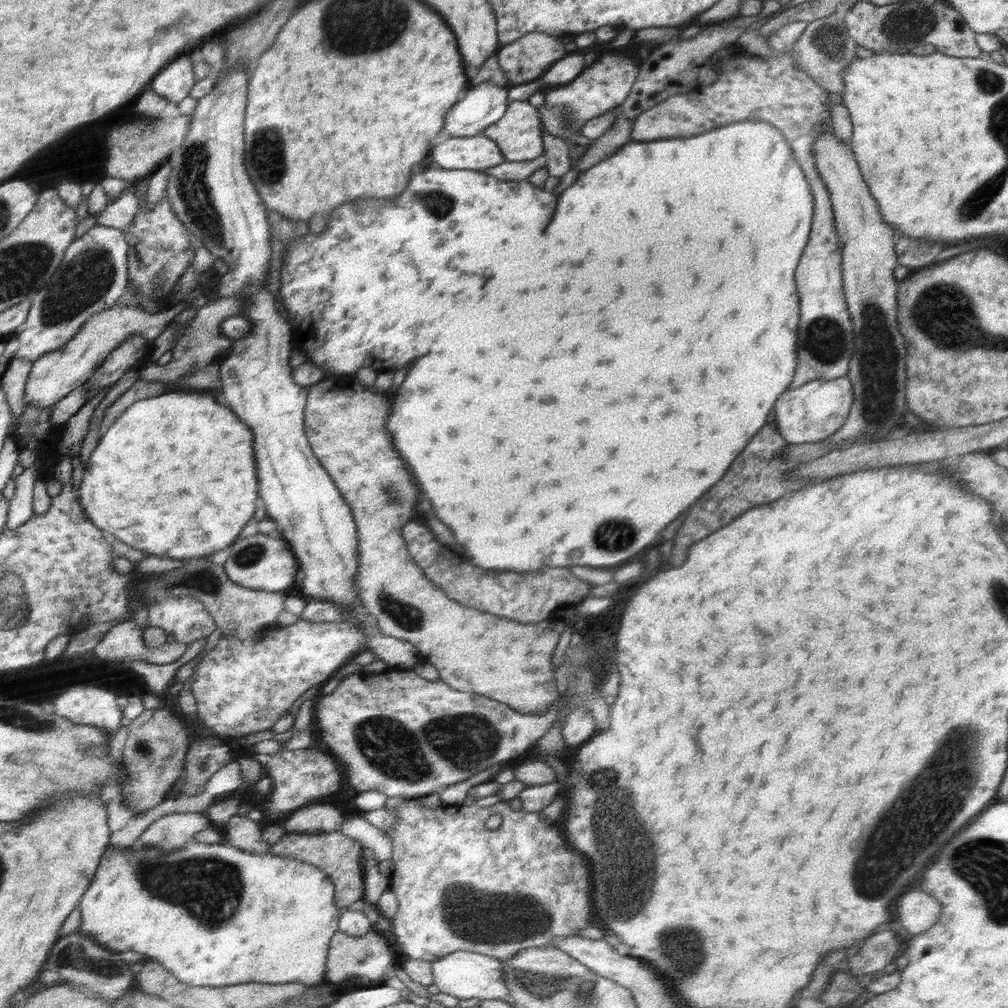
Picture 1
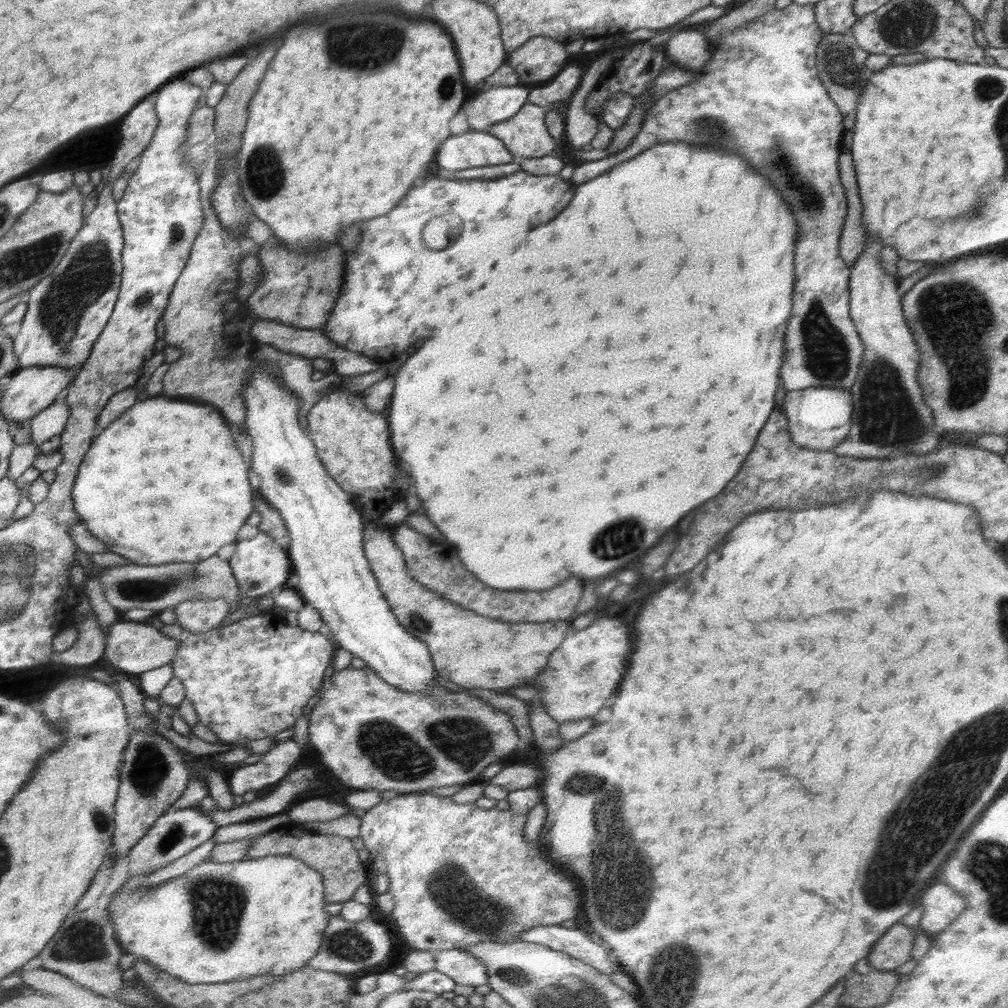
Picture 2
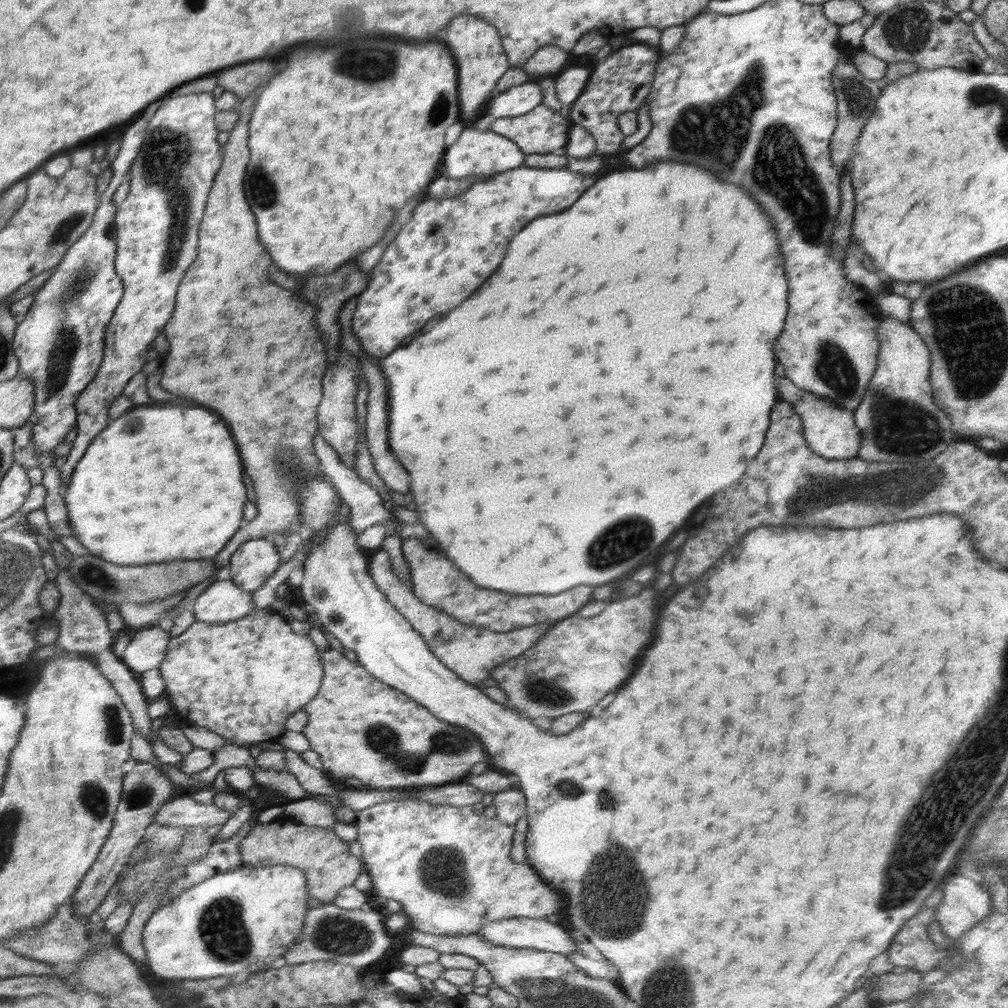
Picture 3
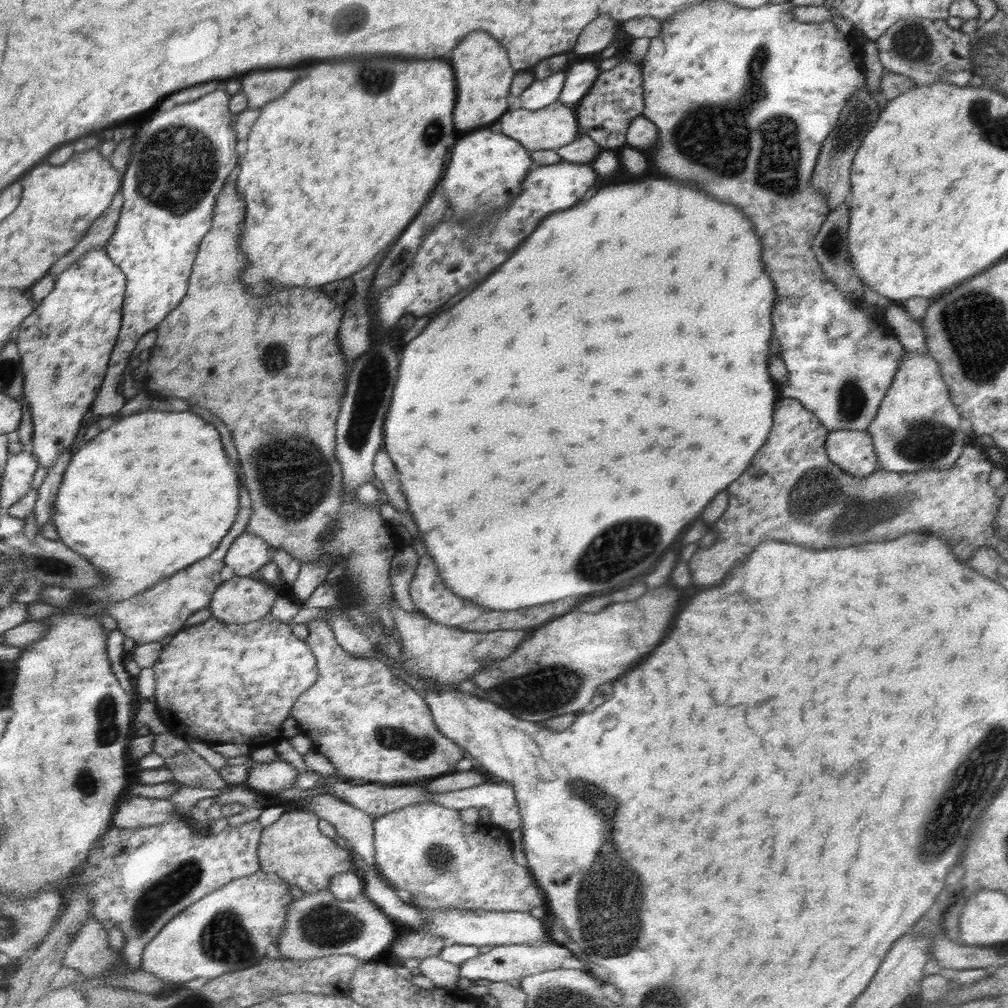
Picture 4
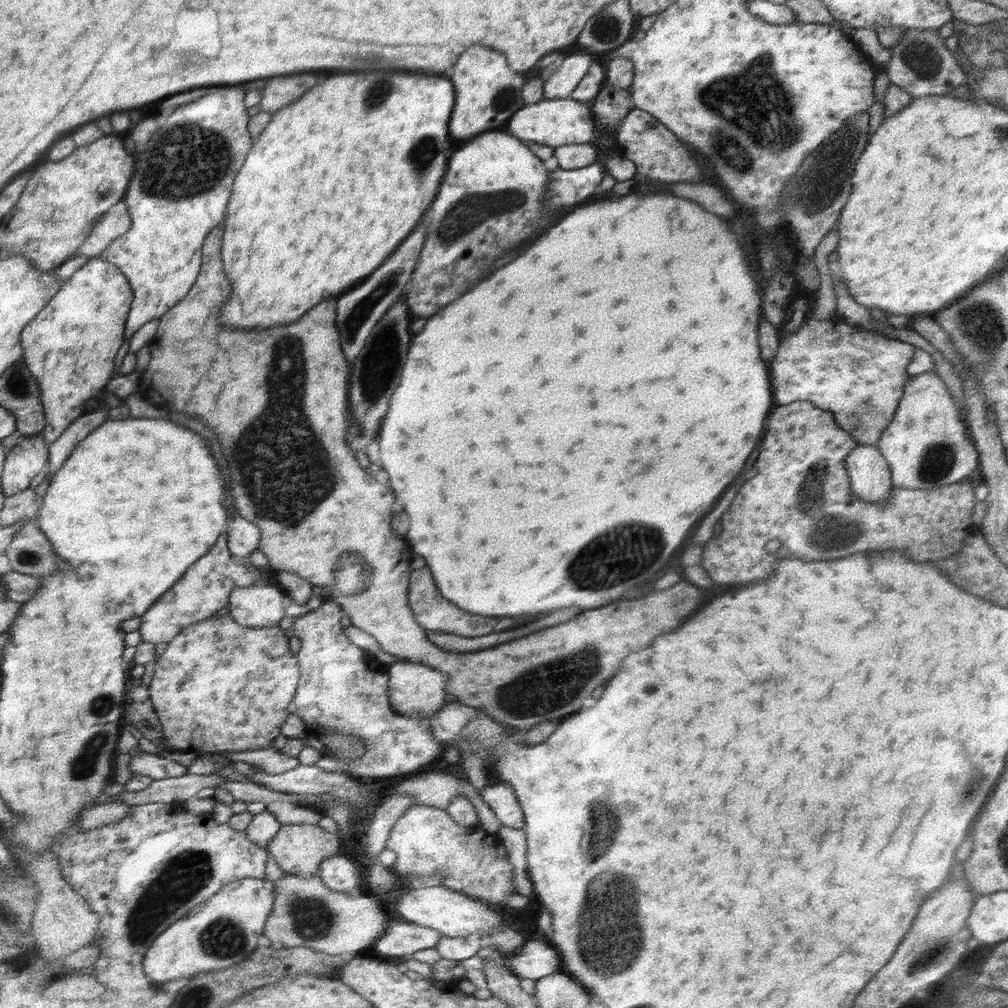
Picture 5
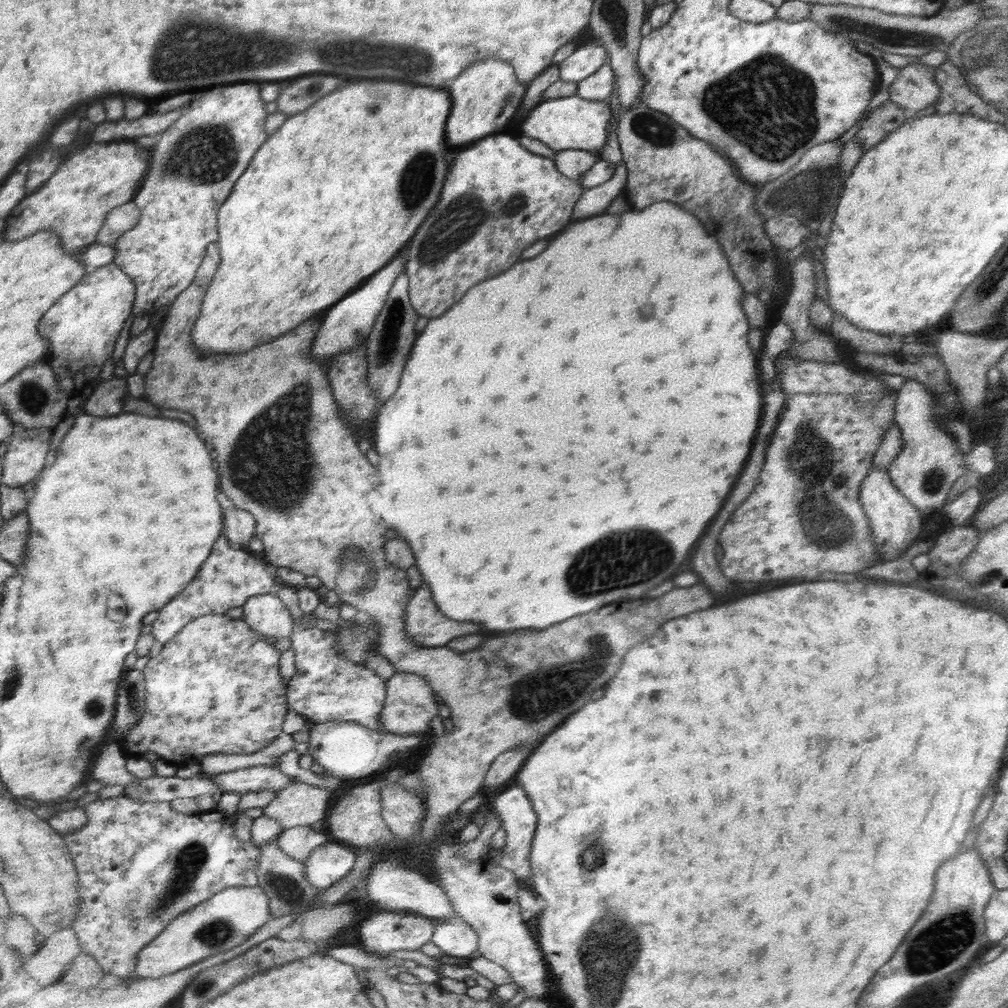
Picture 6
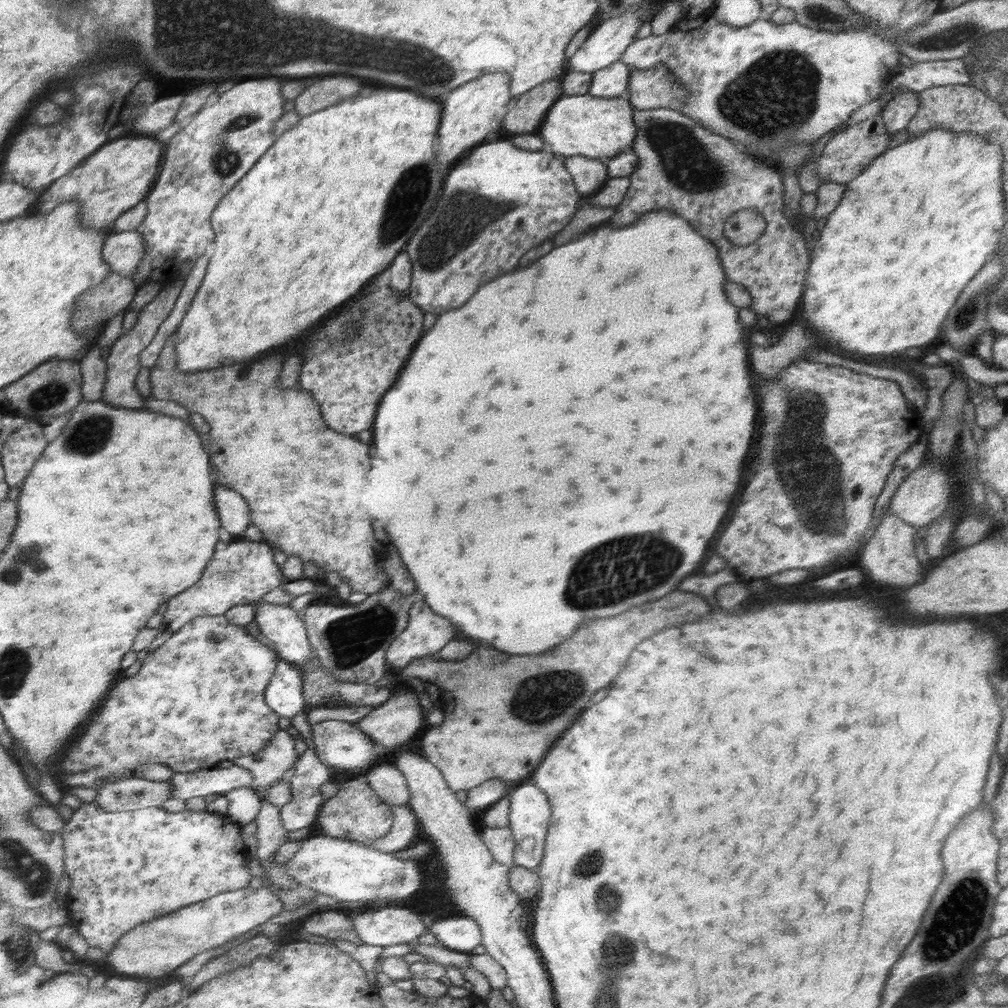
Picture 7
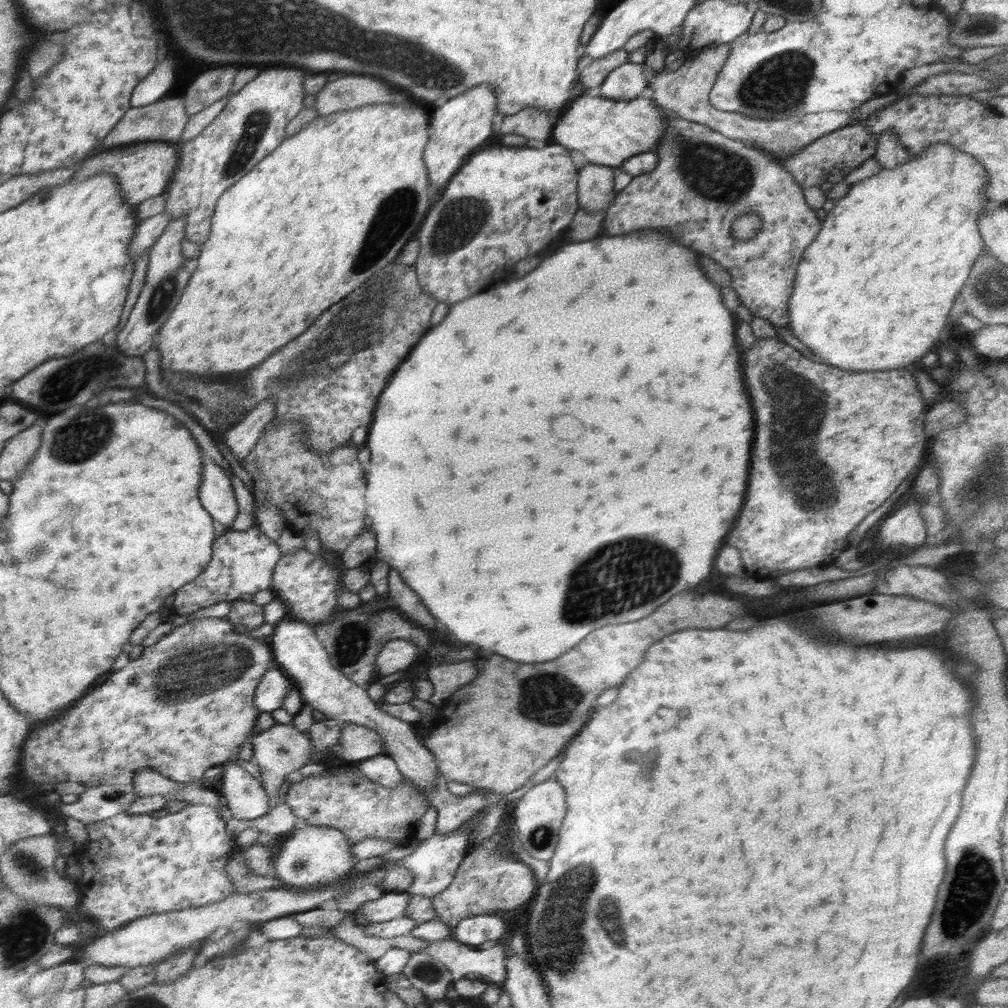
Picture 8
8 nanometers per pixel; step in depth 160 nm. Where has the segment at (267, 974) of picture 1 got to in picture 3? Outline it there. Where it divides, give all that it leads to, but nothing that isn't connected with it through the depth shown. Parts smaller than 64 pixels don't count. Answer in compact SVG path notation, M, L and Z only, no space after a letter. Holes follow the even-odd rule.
M278 864L278 866L264 866L264 867L250 867L244 866L238 870L222 871L215 874L214 877L207 878L197 885L190 886L183 890L181 895L175 896L169 902L169 905L164 905L156 909L148 918L143 931L142 931L142 946L146 952L146 958L150 965L150 972L160 978L170 978L170 980L190 980L194 979L211 979L214 977L228 977L238 974L238 972L247 972L252 974L254 972L266 970L272 966L272 962L278 956L284 956L290 949L299 941L299 936L305 923L305 916L309 907L306 905L308 902L309 894L307 889L306 875L304 871L286 866L286 864Z

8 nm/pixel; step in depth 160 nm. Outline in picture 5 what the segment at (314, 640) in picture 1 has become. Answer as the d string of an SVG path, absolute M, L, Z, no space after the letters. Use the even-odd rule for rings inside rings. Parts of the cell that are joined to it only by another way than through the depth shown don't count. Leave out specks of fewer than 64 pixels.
M225 615L208 618L182 629L168 643L154 664L149 697L167 742L166 748L180 752L244 752L270 748L290 715L288 705L299 685L298 658L289 648L284 625L244 627Z

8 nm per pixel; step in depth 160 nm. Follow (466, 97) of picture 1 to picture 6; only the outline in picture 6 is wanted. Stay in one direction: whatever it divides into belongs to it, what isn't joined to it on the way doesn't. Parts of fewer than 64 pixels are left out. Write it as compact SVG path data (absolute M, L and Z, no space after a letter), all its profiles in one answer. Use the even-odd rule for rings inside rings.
M594 39L589 44L578 47L559 65L559 80L580 82L594 74L604 63L609 61L607 50L602 43Z

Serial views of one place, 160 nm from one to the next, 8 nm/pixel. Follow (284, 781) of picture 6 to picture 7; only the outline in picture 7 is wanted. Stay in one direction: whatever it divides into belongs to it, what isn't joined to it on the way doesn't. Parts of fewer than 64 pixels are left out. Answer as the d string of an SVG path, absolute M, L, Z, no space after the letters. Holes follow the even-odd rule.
M229 766L202 769L191 773L173 773L169 778L171 782L171 799L187 800L194 796L208 796L208 794L226 795L227 792L251 786L253 776L249 770L240 766Z

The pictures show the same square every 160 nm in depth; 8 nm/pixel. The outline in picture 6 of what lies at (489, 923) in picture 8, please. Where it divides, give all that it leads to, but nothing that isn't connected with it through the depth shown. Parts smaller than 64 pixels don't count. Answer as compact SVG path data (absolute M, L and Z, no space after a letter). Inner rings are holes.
M462 918L438 921L431 942L442 954L469 959L478 948L478 933Z

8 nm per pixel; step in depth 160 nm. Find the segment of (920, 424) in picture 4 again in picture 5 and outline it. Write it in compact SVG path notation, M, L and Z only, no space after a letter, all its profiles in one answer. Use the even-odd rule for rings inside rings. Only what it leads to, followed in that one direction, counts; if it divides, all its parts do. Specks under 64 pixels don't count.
M935 371L908 378L892 420L877 442L889 464L891 484L930 490L961 481L979 466L979 452L966 436L963 411Z

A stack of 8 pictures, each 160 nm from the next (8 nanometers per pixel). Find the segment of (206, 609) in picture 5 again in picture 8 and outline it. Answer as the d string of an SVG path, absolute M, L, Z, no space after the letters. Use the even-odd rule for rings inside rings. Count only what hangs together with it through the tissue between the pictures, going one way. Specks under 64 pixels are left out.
M257 525L248 531L236 531L228 527L224 535L212 544L212 550L212 560L203 574L176 590L176 600L171 608L175 615L188 616L219 602L239 600L242 594L255 595L269 589L274 567L282 555L276 542L260 532Z

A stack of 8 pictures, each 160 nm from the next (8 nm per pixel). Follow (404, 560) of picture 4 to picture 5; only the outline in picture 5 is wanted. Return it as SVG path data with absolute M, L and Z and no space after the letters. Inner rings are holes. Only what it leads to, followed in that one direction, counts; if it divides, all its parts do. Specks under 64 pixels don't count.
M425 629L425 633L427 639L440 649L443 648L450 653L470 653L516 640L521 635L521 630L508 629L504 632L474 638L456 636L453 633L434 632L434 630L428 629Z

